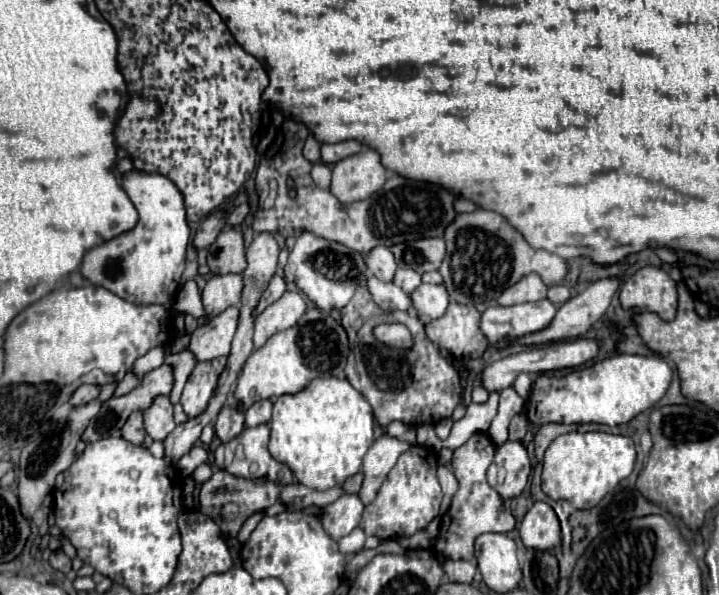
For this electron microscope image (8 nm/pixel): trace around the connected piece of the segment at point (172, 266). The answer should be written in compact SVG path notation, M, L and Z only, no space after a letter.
M129 172L123 176L123 188L127 196L131 198L133 206L139 212L139 222L133 230L101 244L89 250L83 258L81 272L83 276L93 282L95 286L103 286L111 290L113 294L125 298L127 302L133 304L171 304L173 296L181 288L181 274L185 270L185 256L187 256L187 246L191 240L191 228L187 222L187 212L185 212L185 200L179 192L179 188L161 174L145 174L145 172Z

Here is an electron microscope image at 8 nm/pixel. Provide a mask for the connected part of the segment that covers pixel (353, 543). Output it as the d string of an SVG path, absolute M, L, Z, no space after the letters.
M355 528L349 536L343 536L339 540L339 550L343 554L355 554L355 552L363 550L363 544L365 544L365 532L361 528Z

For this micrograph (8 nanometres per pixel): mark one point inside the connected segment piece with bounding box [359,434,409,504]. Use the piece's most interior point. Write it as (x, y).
(383, 454)

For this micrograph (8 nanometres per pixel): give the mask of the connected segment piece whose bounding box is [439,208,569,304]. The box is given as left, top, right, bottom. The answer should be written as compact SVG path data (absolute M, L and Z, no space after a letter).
M475 210L459 214L455 222L445 230L447 256L439 268L443 284L453 300L459 304L495 302L501 292L517 284L523 276L537 272L547 286L561 284L569 272L569 262L557 254L535 250L501 214L493 210Z

